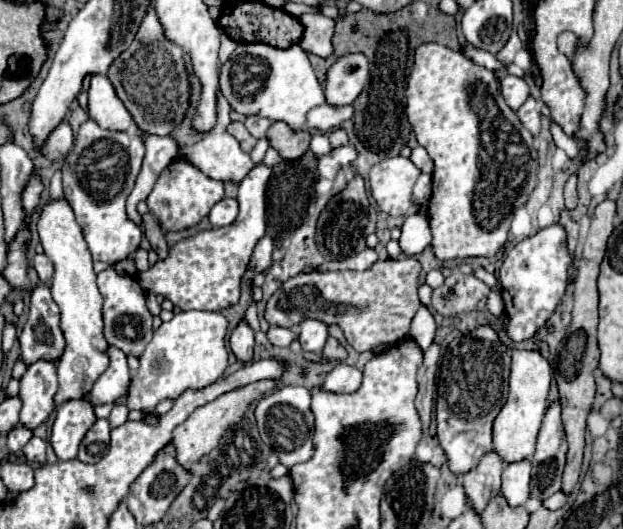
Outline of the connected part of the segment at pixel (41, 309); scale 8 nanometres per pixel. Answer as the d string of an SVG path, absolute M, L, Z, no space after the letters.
M37 285L31 291L31 305L27 323L19 335L21 357L27 365L39 359L59 359L65 347L59 329L59 307L51 297L47 285Z

